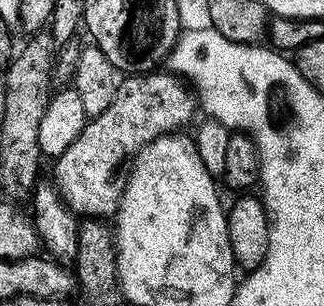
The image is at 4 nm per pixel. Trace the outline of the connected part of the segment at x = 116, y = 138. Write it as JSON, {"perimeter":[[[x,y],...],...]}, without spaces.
{"perimeter":[[[158,69],[148,75],[122,78],[111,105],[107,105],[103,113],[92,116],[83,133],[71,141],[62,155],[56,156],[52,178],[61,199],[78,217],[105,221],[116,216],[131,164],[145,144],[153,143],[160,135],[185,129],[198,111],[194,92],[168,70]]]}

